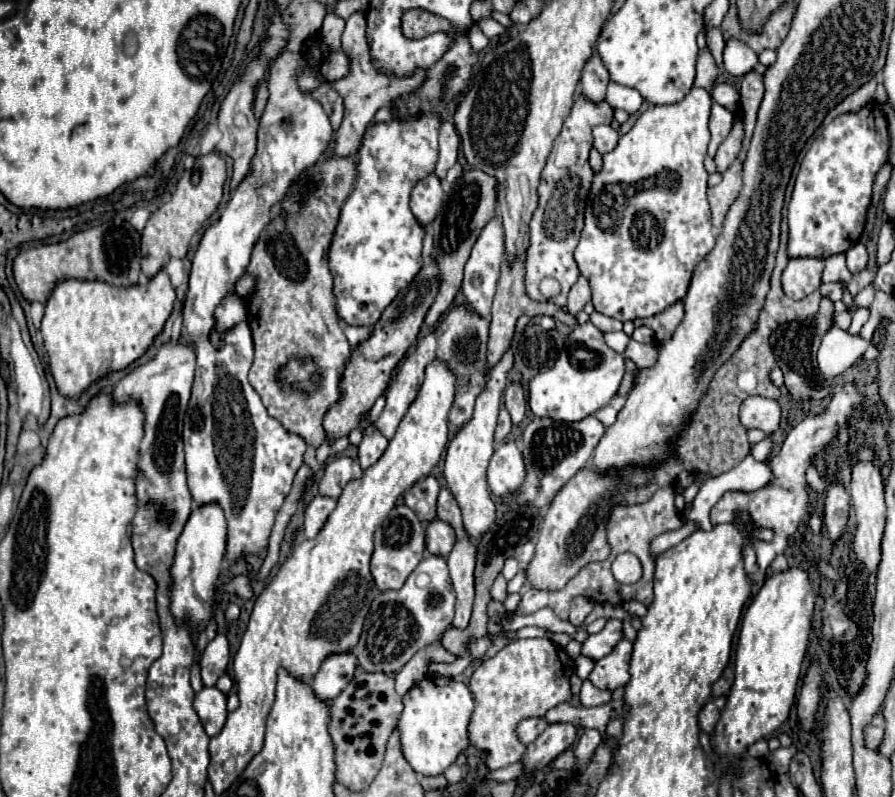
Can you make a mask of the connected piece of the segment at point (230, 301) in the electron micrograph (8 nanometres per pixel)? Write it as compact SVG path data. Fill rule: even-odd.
M235 292L223 298L223 302L219 302L219 306L215 308L215 326L211 330L211 342L215 350L223 348L223 336L245 318L247 318L247 312L245 312L243 300Z

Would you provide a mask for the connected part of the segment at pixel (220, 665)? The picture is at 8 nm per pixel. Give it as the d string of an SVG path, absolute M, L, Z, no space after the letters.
M217 634L203 650L201 658L201 678L205 686L215 686L217 678L225 674L229 662L229 644L225 634Z

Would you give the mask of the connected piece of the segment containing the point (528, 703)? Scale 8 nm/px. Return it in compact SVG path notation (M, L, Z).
M549 638L513 640L503 646L493 658L485 658L471 676L469 688L475 698L475 712L469 722L469 742L485 752L491 770L507 768L521 760L525 746L517 740L515 728L521 720L543 716L561 702L571 700L569 678L575 672L575 662L561 646Z

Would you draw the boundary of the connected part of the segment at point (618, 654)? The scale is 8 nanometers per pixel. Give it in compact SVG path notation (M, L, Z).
M621 638L611 654L595 662L589 680L601 690L615 690L629 682L629 658L633 644L627 638Z

